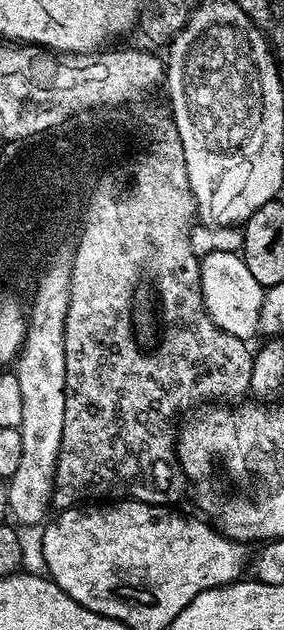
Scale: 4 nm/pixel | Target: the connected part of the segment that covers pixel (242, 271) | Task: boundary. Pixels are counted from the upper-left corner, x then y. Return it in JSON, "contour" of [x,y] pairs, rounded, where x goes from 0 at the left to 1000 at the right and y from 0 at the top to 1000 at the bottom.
{"contour":[[[750,395],[725,408],[718,403],[704,410],[704,417],[708,460],[715,462],[715,481],[729,487],[729,500],[743,500],[743,506],[785,525],[799,525],[799,532],[827,532],[866,544],[887,543],[887,535],[908,533],[919,521],[915,500],[937,454],[915,452],[898,437],[884,437],[884,424],[870,424],[863,410],[845,400],[817,402],[806,395]]]}

